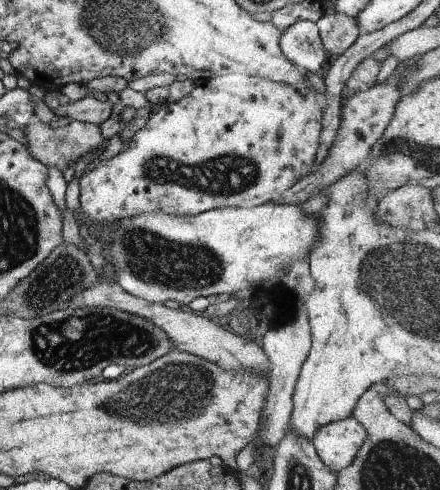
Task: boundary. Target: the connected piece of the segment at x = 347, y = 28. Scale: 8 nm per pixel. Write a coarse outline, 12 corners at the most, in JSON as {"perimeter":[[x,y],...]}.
{"perimeter":[[320,13],[315,27],[328,55],[359,36],[354,18]]}

